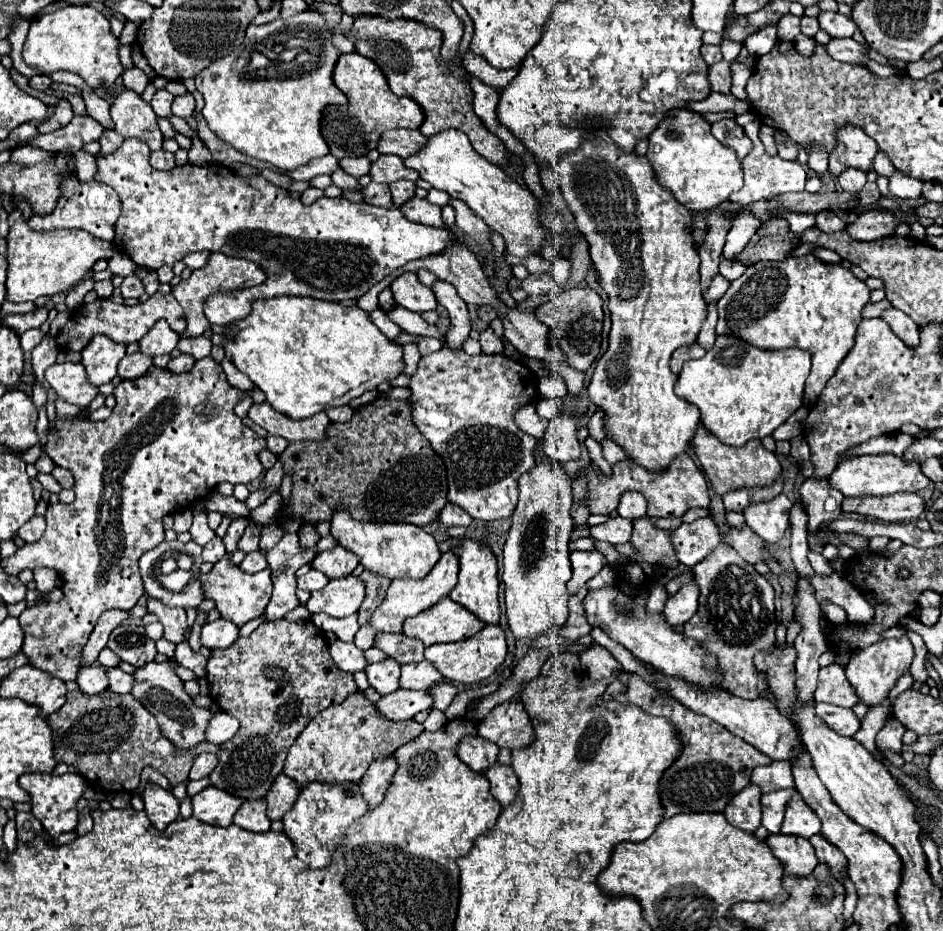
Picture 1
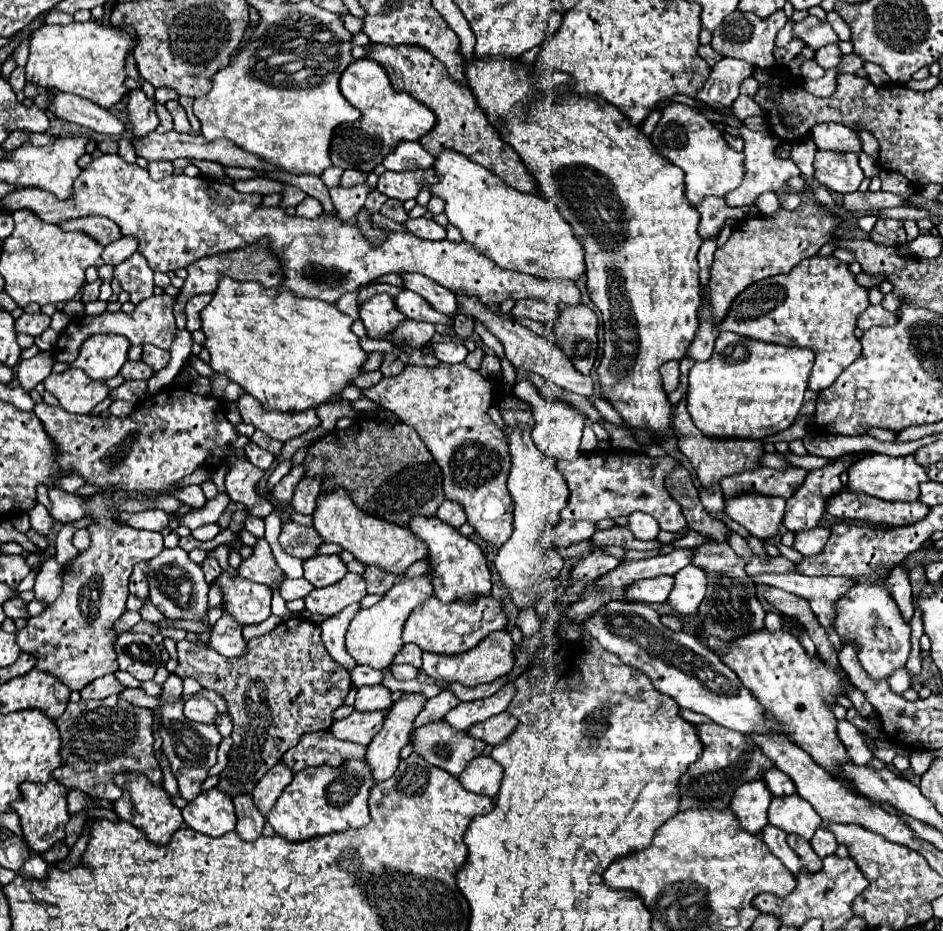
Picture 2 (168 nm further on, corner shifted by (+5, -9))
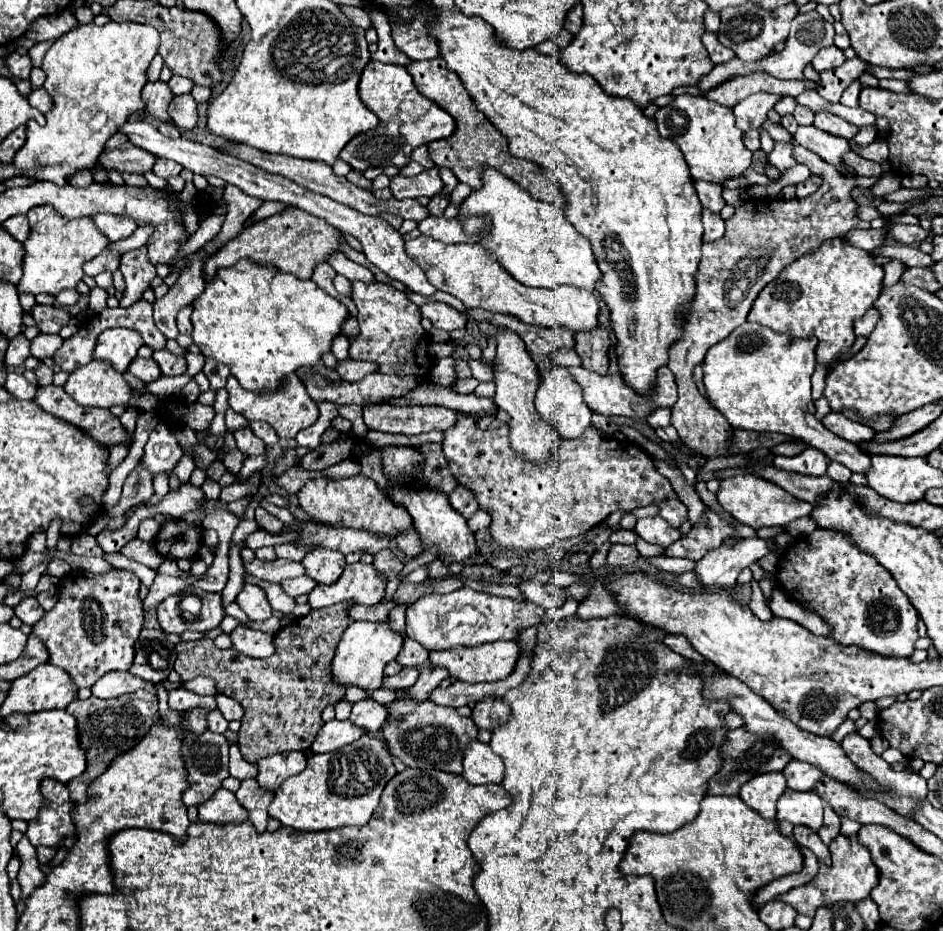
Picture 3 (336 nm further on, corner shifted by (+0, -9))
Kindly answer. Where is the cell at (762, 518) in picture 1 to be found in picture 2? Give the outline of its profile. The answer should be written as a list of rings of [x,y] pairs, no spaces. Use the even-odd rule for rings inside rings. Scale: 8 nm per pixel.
[[[746,493],[746,497],[726,501],[726,515],[746,527],[750,535],[768,541],[778,533],[778,525],[784,519],[784,507],[786,501],[780,497]]]

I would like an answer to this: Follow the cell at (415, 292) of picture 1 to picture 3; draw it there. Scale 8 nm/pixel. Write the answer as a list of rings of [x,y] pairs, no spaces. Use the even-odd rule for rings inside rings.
[[[427,303],[421,307],[421,315],[427,317],[437,329],[443,329],[443,331],[463,329],[467,323],[465,313],[459,313],[457,309],[445,305],[445,303]]]

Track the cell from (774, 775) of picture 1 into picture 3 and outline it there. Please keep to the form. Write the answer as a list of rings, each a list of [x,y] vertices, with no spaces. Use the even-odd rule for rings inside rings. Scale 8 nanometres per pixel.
[[[793,759],[787,769],[783,769],[783,775],[787,779],[787,787],[795,791],[813,791],[815,785],[823,779],[823,771],[817,765]]]

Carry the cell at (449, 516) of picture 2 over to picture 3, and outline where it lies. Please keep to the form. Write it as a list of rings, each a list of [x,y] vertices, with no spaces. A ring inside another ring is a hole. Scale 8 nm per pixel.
[[[457,485],[457,487],[453,489],[453,493],[449,495],[449,501],[451,501],[453,509],[459,511],[465,519],[469,519],[469,517],[479,509],[477,499],[475,499],[475,493],[473,493],[471,489],[463,487],[463,485]]]

